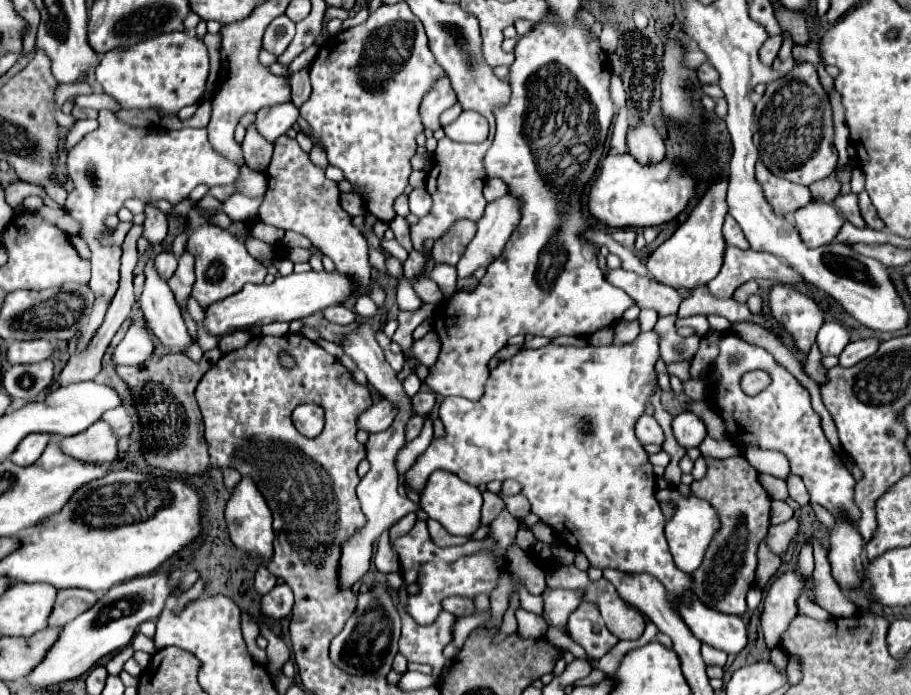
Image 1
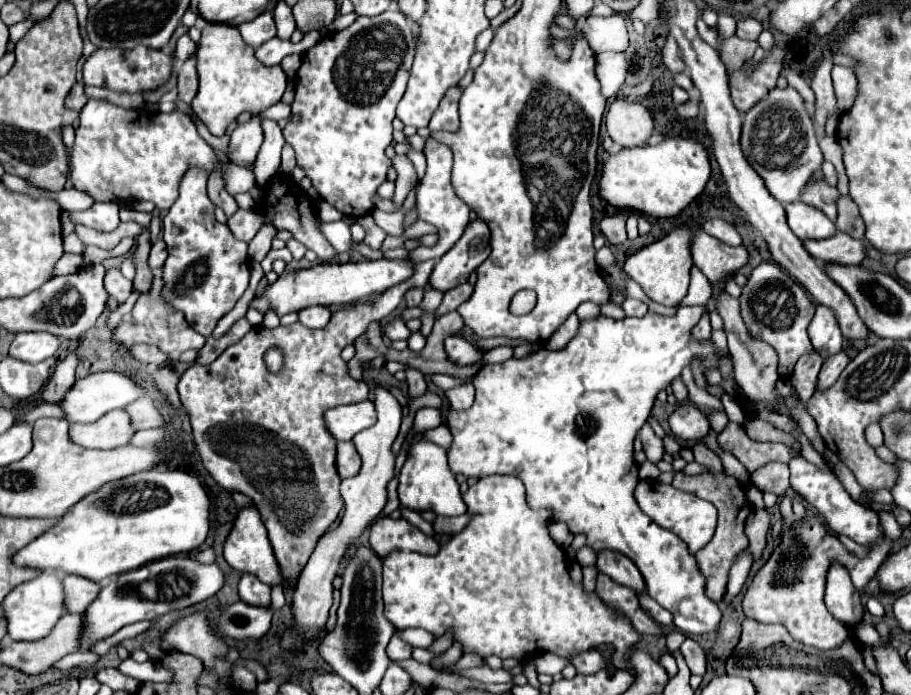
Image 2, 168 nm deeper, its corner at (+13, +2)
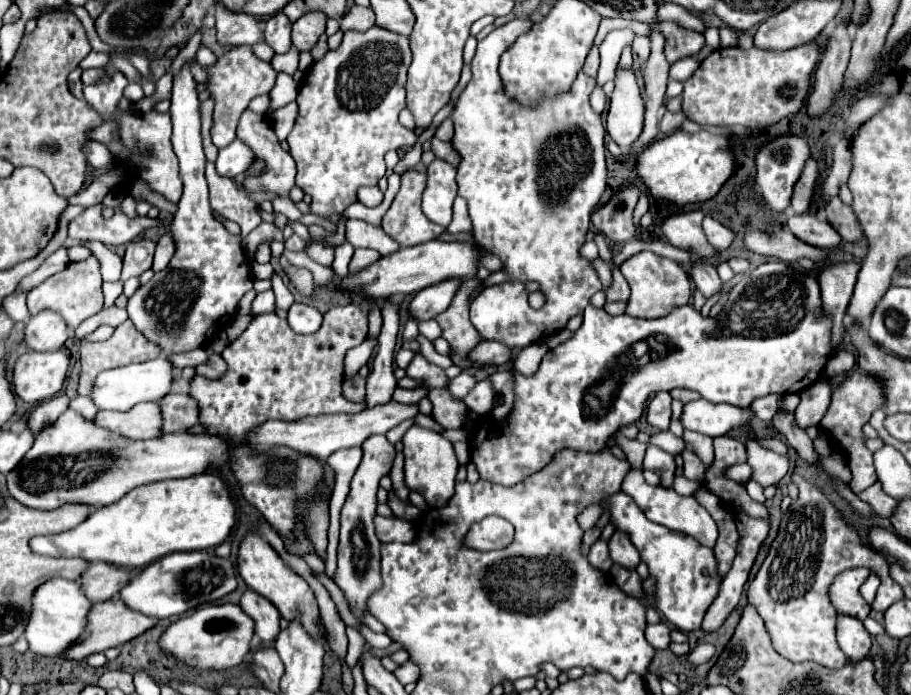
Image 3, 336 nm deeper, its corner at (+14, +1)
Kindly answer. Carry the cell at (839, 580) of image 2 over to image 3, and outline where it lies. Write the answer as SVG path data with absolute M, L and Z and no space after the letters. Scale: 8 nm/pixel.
M838 613L836 633L838 633L838 643L840 643L842 651L846 653L848 661L856 663L858 659L868 657L868 653L870 653L870 633L866 631L866 627L862 625L860 619Z

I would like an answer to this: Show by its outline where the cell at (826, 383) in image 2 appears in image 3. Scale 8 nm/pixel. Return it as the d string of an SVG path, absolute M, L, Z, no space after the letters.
M816 381L800 393L800 403L794 413L802 429L820 423L830 405L830 395L832 395L832 385L828 381Z

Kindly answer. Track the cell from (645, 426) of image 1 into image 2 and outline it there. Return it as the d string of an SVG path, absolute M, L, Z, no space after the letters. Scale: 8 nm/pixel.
M645 424L641 430L639 430L639 436L641 436L641 442L643 442L643 452L647 456L649 462L657 464L663 454L665 454L665 448L663 448L663 440L659 436L655 436L655 432L651 430L649 424Z

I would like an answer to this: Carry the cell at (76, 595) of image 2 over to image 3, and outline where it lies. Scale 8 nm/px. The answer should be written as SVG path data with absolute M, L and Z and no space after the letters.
M90 563L82 573L80 587L92 603L100 603L114 597L128 583L130 575L128 569L118 569L108 563Z

